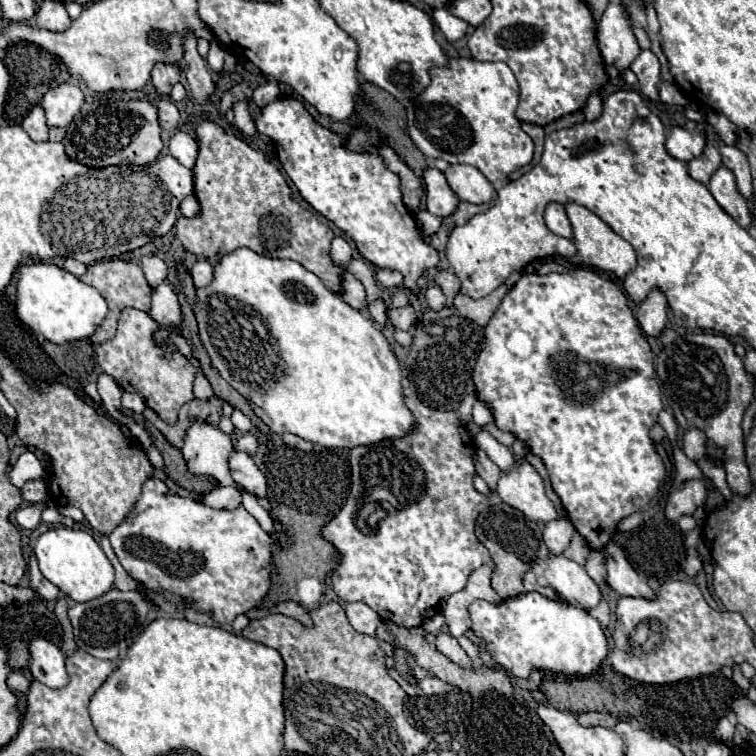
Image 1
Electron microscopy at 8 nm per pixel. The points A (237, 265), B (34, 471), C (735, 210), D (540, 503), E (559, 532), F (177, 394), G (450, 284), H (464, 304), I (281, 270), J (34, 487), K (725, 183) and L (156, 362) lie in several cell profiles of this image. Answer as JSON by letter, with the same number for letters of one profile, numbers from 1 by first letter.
{"A":1,"B":2,"C":3,"D":4,"E":5,"F":6,"G":7,"H":8,"I":1,"J":9,"K":3,"L":6}

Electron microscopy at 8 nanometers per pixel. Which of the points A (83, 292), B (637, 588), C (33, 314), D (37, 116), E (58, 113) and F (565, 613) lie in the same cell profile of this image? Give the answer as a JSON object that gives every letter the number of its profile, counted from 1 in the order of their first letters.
{"A":1,"B":2,"C":1,"D":3,"E":4,"F":5}

